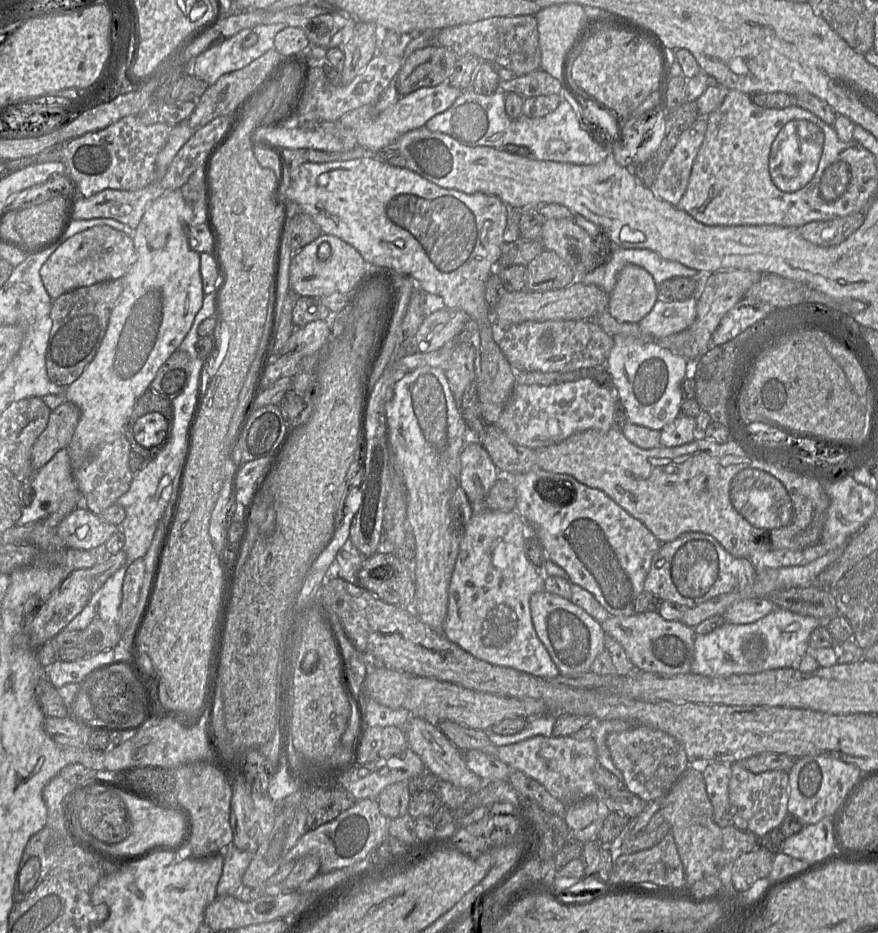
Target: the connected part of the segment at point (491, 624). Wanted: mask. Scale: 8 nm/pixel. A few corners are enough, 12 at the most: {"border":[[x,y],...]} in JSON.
{"border":[[476,511],[450,580],[444,636],[546,680],[544,576],[517,511]]}

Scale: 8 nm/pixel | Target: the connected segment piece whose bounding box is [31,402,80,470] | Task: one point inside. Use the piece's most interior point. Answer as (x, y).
(63, 420)

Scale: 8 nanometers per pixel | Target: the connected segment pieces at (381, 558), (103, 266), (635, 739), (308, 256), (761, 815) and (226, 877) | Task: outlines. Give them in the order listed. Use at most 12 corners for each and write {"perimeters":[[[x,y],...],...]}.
{"perimeters":[[[393,552],[367,557],[358,585],[385,603],[414,600],[410,564]],[[94,226],[62,242],[40,268],[54,300],[122,279],[129,235]],[[646,726],[610,733],[627,790],[662,800],[690,766],[684,747]],[[322,233],[293,254],[296,296],[349,294],[368,272],[360,253]],[[731,765],[733,825],[761,837],[788,814],[789,776]],[[233,844],[224,855],[217,896],[238,896],[254,853]]]}

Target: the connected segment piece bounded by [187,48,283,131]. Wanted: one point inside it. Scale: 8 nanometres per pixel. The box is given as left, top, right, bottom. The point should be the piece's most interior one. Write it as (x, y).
(221, 98)

